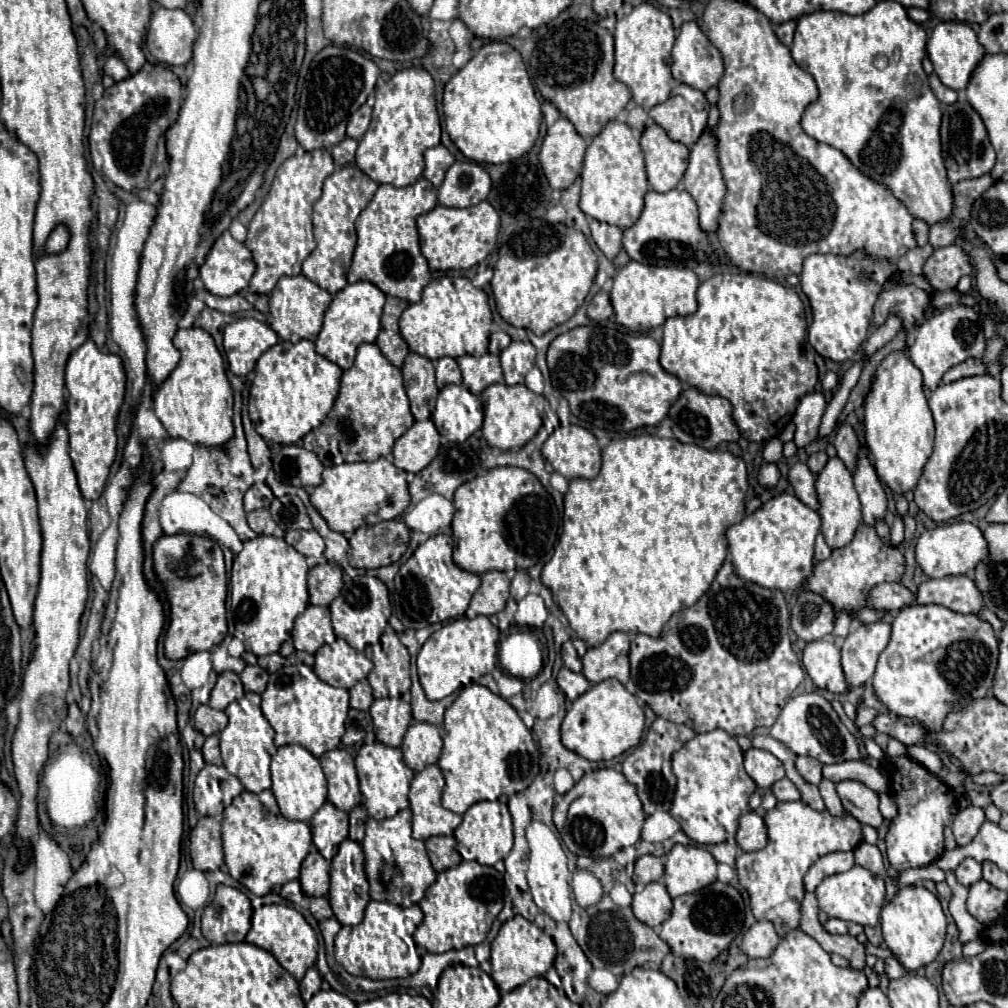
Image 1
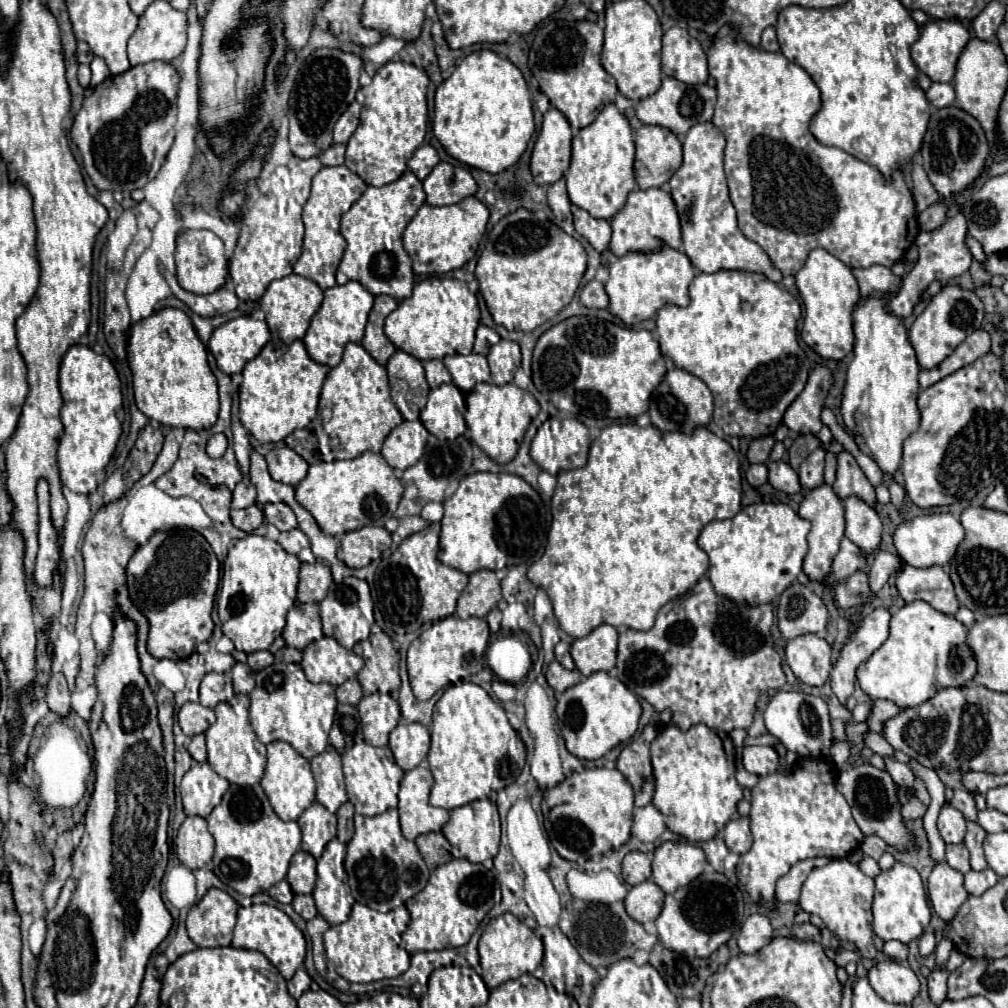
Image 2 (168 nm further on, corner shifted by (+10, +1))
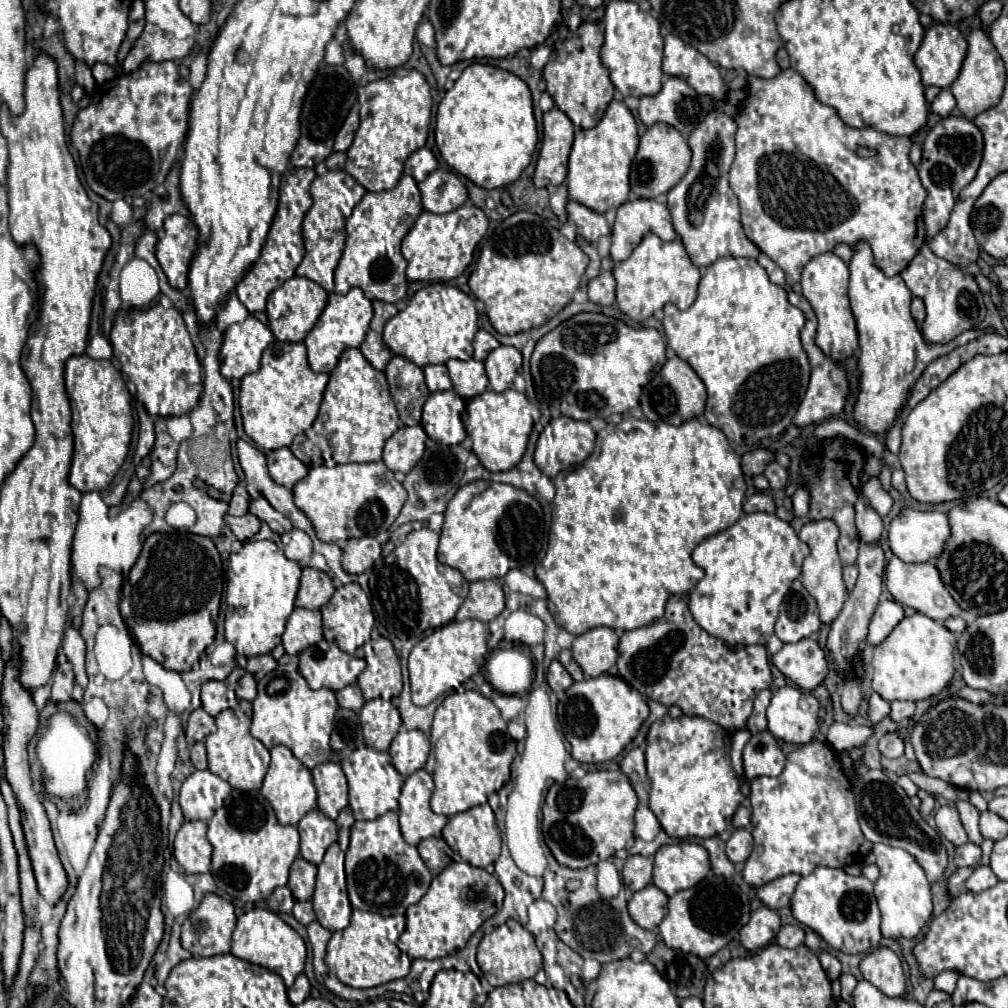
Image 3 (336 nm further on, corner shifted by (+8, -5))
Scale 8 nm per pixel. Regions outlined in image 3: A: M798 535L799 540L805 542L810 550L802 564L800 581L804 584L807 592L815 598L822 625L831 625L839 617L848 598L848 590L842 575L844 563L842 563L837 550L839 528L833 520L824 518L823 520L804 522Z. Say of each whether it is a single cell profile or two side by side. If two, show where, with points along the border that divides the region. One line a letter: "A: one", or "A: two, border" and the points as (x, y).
A: one

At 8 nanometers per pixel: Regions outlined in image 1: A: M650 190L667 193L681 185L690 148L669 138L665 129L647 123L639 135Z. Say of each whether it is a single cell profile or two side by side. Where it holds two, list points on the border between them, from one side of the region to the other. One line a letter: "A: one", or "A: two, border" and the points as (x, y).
A: one

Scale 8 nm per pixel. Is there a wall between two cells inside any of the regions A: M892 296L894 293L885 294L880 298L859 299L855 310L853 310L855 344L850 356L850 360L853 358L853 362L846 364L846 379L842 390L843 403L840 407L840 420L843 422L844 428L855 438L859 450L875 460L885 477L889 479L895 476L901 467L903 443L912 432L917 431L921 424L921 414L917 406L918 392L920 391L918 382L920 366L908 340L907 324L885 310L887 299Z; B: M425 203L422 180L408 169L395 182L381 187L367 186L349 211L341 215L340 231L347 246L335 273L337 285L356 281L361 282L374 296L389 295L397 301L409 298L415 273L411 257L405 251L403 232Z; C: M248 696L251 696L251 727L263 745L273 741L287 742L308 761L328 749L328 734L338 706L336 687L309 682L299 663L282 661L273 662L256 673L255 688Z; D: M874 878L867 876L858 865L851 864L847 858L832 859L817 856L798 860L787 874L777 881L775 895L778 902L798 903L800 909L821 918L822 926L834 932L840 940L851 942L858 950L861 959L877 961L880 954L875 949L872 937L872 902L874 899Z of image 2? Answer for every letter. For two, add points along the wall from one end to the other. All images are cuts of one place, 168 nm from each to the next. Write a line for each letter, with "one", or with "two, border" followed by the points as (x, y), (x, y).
A: one
B: one
C: one
D: two, border (831, 858), (824, 865), (816, 867), (804, 880), (800, 888), (798, 902)

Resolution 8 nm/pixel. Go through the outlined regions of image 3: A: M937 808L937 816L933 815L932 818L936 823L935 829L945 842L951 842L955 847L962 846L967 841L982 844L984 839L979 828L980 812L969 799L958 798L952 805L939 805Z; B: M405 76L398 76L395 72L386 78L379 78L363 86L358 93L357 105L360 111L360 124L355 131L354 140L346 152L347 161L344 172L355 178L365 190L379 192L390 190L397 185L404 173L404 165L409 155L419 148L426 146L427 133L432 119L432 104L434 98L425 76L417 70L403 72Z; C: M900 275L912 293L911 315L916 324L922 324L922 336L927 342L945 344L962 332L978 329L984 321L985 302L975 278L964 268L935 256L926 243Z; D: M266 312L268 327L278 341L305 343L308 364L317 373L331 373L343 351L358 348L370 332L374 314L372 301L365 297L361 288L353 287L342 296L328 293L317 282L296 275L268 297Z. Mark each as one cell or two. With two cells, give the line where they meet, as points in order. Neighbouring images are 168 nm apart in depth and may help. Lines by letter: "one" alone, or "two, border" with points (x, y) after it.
A: two, border (953, 804), (961, 822), (969, 840)
B: one
C: two, border (912, 297), (918, 297), (924, 306), (925, 317), (922, 323)
D: two, border (329, 293), (324, 308), (304, 336), (303, 341)

